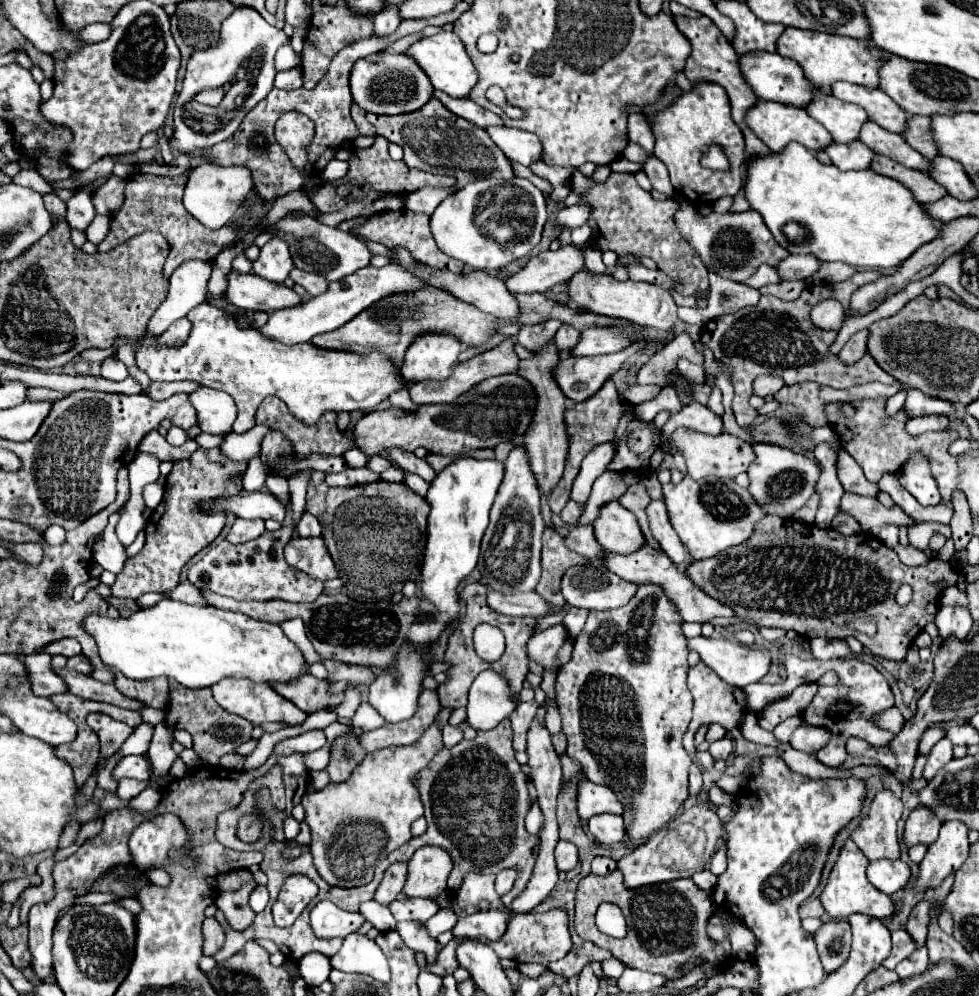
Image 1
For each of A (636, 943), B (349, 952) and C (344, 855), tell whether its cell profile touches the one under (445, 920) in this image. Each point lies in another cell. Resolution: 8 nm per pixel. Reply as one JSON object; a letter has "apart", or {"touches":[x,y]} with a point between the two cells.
{"A":"apart","B":"apart","C":"apart"}

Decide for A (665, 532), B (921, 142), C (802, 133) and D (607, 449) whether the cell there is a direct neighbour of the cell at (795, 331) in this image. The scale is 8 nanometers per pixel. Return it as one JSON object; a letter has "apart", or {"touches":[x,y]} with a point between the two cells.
{"A":"apart","B":"apart","C":"apart","D":"apart"}

